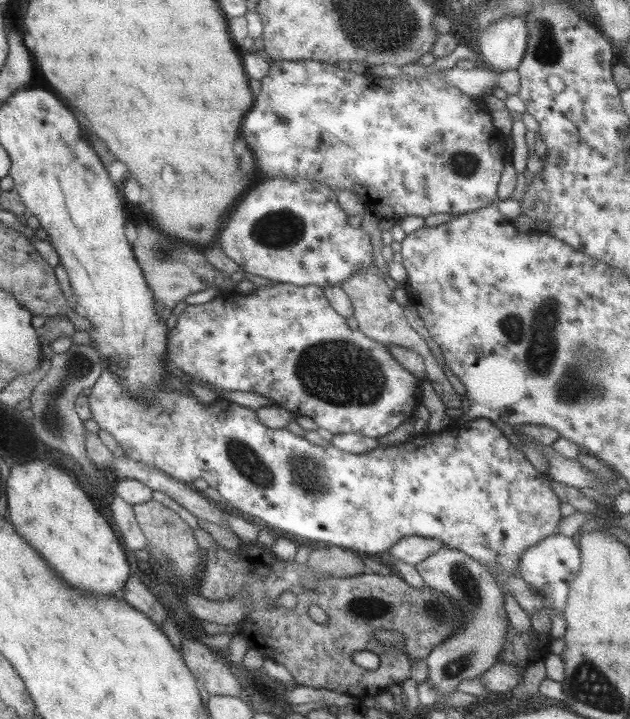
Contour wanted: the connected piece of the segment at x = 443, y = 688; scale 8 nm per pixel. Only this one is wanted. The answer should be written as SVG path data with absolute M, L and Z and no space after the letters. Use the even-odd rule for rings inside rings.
M447 546L436 550L414 567L424 585L437 589L451 601L455 601L463 609L467 619L463 626L459 626L459 630L455 630L449 638L443 638L439 645L433 647L424 659L428 669L426 682L439 695L449 695L455 691L459 682L467 678L479 678L497 662L507 629L502 590L482 564L464 552Z

